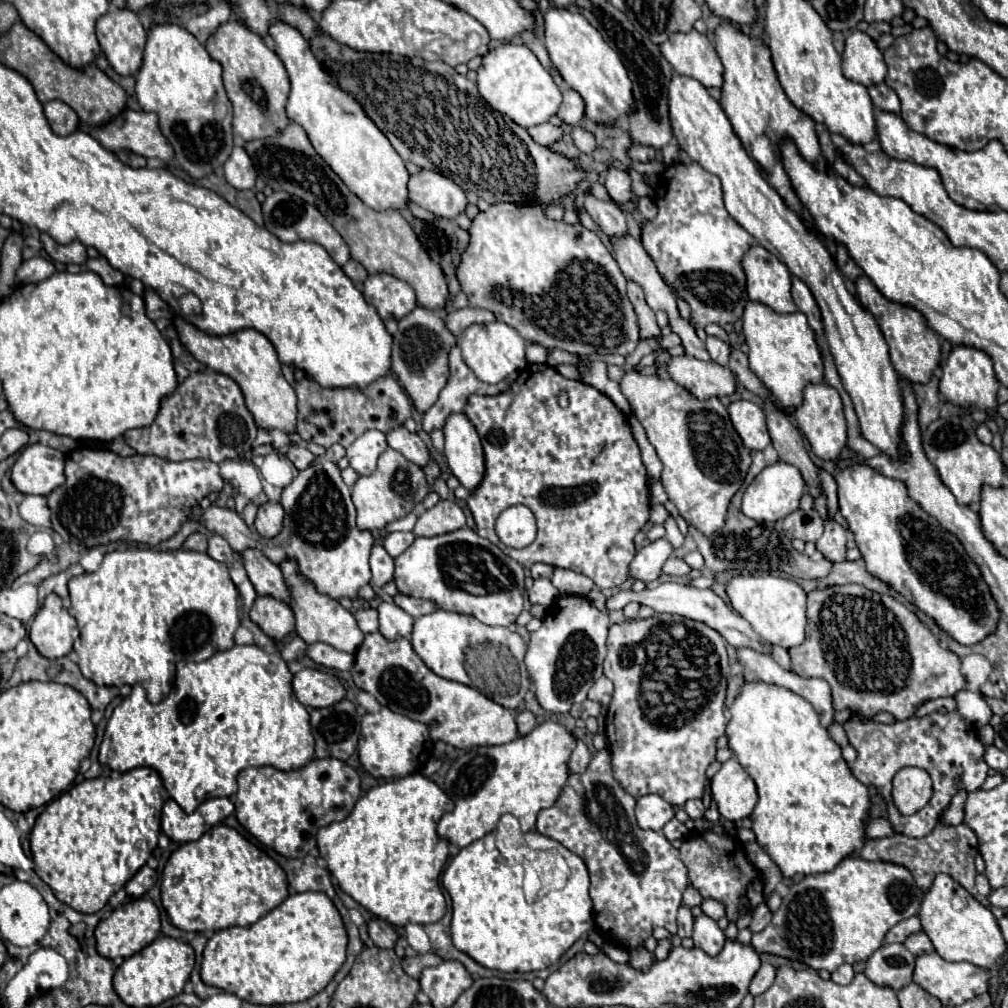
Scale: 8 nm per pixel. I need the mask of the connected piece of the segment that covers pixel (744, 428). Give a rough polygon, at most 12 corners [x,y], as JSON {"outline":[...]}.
{"outline":[[734,401],[730,419],[744,447],[770,445],[764,409],[752,401]]}

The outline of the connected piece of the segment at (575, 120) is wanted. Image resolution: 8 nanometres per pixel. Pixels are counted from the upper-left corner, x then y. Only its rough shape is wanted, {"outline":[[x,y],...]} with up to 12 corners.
{"outline":[[572,91],[556,113],[566,125],[578,125],[584,117],[584,101]]}

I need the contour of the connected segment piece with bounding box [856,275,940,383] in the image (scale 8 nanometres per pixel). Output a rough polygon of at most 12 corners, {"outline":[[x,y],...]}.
{"outline":[[866,275],[856,297],[874,315],[892,365],[926,383],[940,363],[938,333]]}

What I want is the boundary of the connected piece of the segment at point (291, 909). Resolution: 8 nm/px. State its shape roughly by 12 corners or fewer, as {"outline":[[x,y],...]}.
{"outline":[[326,893],[216,931],[202,981],[256,1003],[320,993],[348,933]]}

